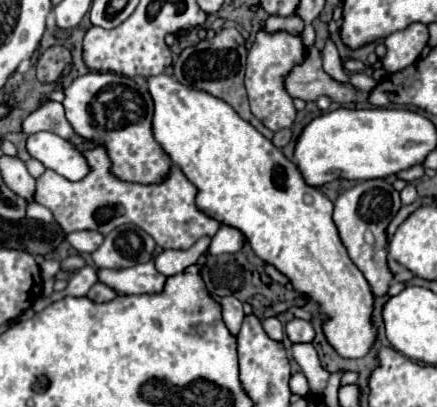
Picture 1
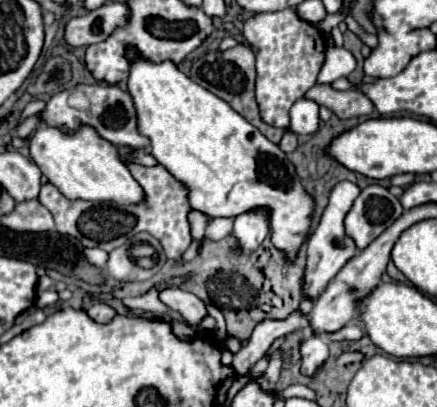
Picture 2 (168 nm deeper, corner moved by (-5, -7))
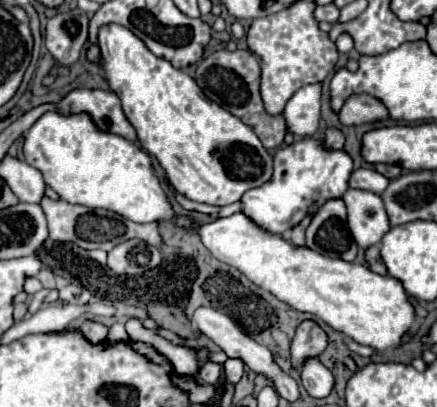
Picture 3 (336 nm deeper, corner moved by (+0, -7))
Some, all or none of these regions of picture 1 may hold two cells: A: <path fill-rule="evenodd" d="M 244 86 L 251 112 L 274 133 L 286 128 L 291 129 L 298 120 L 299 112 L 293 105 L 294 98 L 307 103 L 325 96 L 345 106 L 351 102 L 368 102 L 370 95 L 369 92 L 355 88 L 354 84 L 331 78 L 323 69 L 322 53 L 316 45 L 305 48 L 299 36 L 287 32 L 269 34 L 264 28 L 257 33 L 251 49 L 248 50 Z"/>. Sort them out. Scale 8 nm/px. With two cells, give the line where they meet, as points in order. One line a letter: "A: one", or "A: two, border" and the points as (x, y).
A: two, border (306, 48), (301, 60), (283, 77), (283, 87), (293, 98)

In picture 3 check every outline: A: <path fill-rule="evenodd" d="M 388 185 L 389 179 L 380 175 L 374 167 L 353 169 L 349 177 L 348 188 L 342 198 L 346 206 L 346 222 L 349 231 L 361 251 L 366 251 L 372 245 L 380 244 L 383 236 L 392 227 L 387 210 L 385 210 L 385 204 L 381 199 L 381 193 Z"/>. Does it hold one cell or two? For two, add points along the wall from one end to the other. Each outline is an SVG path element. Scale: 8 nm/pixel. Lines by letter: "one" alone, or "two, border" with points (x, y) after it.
A: two, border (348, 188), (371, 190), (380, 195)

